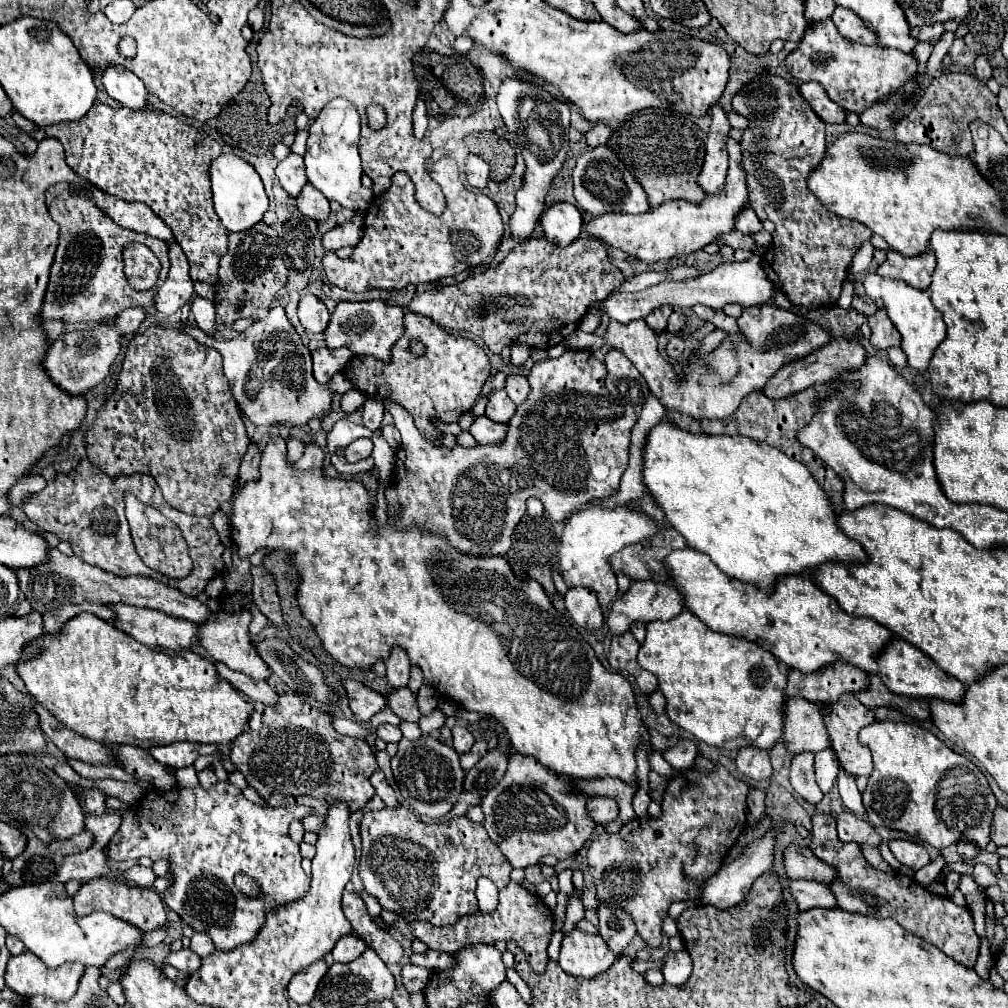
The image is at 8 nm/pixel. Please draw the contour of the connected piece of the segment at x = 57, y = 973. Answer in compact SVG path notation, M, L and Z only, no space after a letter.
M26 949L26 951L22 951L20 955L10 957L10 961L8 961L8 965L6 965L6 975L4 975L4 979L6 979L6 985L8 985L12 991L16 991L16 993L20 993L20 995L24 995L24 997L42 995L42 997L50 997L50 999L54 999L54 1001L66 1001L66 999L70 999L70 997L76 993L78 981L80 981L80 977L82 977L82 973L84 973L84 967L78 965L78 963L64 963L64 965L60 965L60 967L56 967L56 969L50 969L50 967L46 967L34 953L30 953L30 951Z

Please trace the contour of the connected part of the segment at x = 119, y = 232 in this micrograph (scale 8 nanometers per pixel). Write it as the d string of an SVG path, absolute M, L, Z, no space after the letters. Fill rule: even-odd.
M68 189L60 193L48 205L50 217L60 225L60 245L56 249L56 259L50 273L50 283L46 291L46 299L42 305L42 319L44 321L64 321L64 323L90 323L96 325L102 319L112 319L124 309L130 307L146 307L146 313L152 315L156 309L150 309L154 303L154 295L158 293L160 285L166 281L168 275L168 243L144 233L136 233L114 225L104 213L90 201L86 193L78 189ZM130 241L140 241L142 245L150 247L152 253L158 257L162 269L154 289L136 291L130 289L124 269L122 269L122 249Z

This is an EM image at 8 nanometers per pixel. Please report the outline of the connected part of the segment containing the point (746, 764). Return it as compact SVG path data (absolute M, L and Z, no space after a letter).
M742 747L736 757L738 771L752 781L764 781L772 775L772 763L770 753L758 747Z

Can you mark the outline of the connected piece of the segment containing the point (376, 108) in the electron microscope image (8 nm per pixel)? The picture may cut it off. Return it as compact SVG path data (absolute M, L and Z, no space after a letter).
M370 105L370 109L366 111L370 129L382 129L382 125L386 125L386 111L380 105Z

